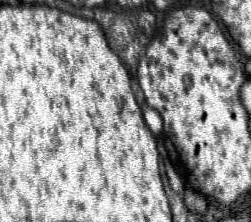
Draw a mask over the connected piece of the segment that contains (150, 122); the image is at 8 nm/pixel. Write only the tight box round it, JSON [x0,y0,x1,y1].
[141,104,163,138]

